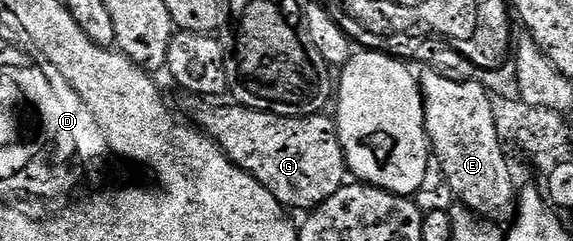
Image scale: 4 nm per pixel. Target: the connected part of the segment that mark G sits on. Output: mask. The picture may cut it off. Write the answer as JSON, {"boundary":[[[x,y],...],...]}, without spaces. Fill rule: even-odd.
{"boundary":[[[205,102],[195,103],[193,122],[234,164],[256,177],[283,207],[313,209],[347,182],[346,154],[340,145],[338,124],[331,116],[329,119],[329,114],[284,117],[241,105],[205,107]]]}

